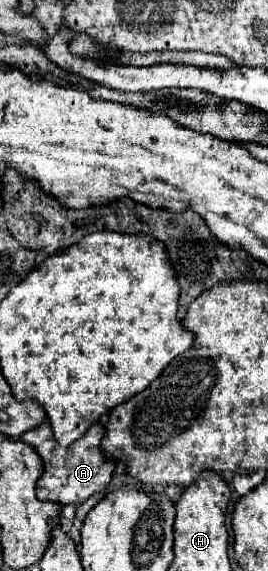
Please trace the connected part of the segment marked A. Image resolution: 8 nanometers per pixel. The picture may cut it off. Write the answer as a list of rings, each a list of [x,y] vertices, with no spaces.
[[[46,421],[40,423],[38,427],[26,431],[20,439],[24,443],[32,445],[38,451],[38,455],[42,457],[42,461],[44,461],[44,473],[40,475],[40,479],[36,483],[36,495],[42,501],[54,501],[54,503],[66,505],[66,503],[82,503],[90,495],[102,491],[110,483],[114,467],[116,467],[116,463],[100,447],[100,441],[102,441],[104,433],[106,433],[106,427],[100,421],[96,421],[86,431],[86,435],[82,439],[78,439],[70,447],[62,447],[54,439],[52,427]]]

